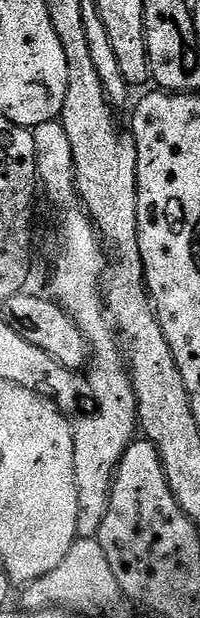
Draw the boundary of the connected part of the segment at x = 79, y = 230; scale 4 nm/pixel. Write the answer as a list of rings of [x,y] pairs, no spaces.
[[[59,121],[33,127],[31,133],[36,146],[36,174],[39,182],[43,190],[44,187],[48,190],[53,205],[64,211],[60,215],[60,252],[52,263],[50,295],[78,325],[78,329],[88,341],[90,352],[86,363],[86,387],[90,392],[90,399],[92,395],[93,401],[96,402],[96,412],[72,423],[74,473],[78,488],[76,534],[81,539],[90,539],[95,536],[104,510],[108,507],[108,492],[115,467],[138,431],[136,398],[117,336],[106,318],[106,308],[102,302],[106,252],[92,220],[78,206],[70,137],[66,137],[66,129]]]

